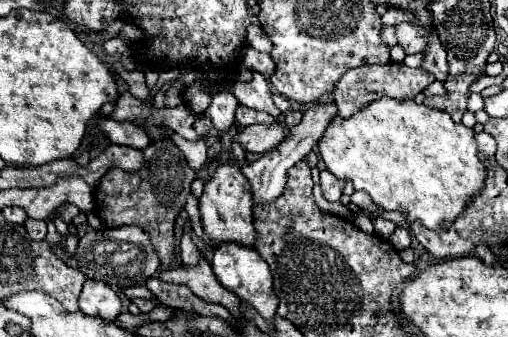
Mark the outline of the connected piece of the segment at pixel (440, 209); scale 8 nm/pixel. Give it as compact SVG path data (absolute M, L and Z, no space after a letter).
M376 99L348 119L334 115L318 141L318 153L332 175L350 179L354 189L366 191L376 205L388 211L406 213L406 223L422 221L428 229L440 229L442 223L452 223L464 211L470 199L482 189L486 173L478 159L474 131L462 123L454 123L446 115L448 113L418 105L412 99Z

